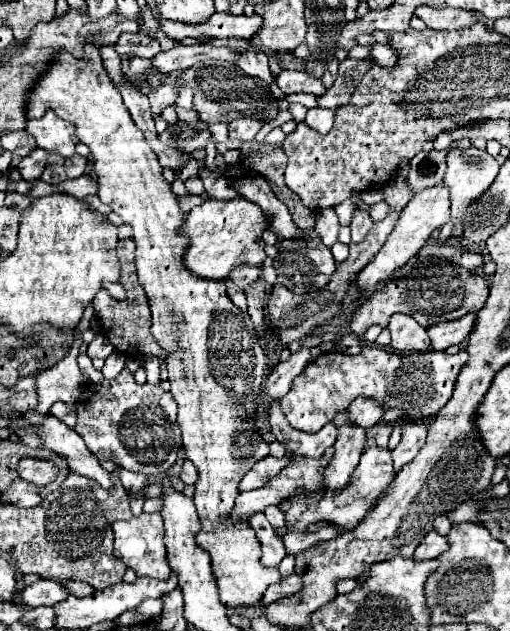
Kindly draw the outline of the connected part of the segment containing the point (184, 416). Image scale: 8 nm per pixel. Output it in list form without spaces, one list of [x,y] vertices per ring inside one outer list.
[[[60,53],[56,61],[50,65],[48,73],[36,83],[34,91],[28,97],[28,119],[42,117],[48,109],[56,111],[58,117],[74,123],[78,139],[90,147],[92,163],[98,179],[98,197],[102,203],[110,203],[114,213],[118,213],[124,223],[134,229],[136,241],[136,269],[140,285],[144,287],[150,309],[152,309],[152,335],[158,345],[168,353],[166,365],[172,383],[172,395],[178,403],[178,427],[184,439],[184,453],[186,459],[194,463],[198,471],[198,481],[194,483],[194,505],[198,511],[198,519],[202,523],[202,531],[198,533],[198,547],[204,547],[210,555],[212,573],[218,581],[220,599],[226,607],[264,607],[264,593],[270,585],[280,583],[282,575],[278,567],[264,567],[260,563],[262,551],[260,541],[250,527],[250,523],[226,523],[226,515],[234,509],[234,501],[238,497],[238,483],[250,467],[258,459],[268,457],[268,443],[260,435],[260,427],[256,425],[254,417],[258,409],[264,405],[264,377],[246,377],[244,371],[250,369],[264,369],[268,371],[268,357],[260,347],[258,333],[252,327],[248,313],[240,311],[226,295],[224,281],[214,279],[198,279],[186,271],[182,263],[182,255],[186,253],[186,237],[180,233],[182,223],[186,221],[186,213],[178,205],[178,197],[172,193],[170,183],[162,177],[162,165],[158,157],[148,147],[142,131],[134,125],[128,109],[122,103],[122,95],[114,87],[112,79],[108,77],[102,59],[94,61],[78,61],[68,53]]]

